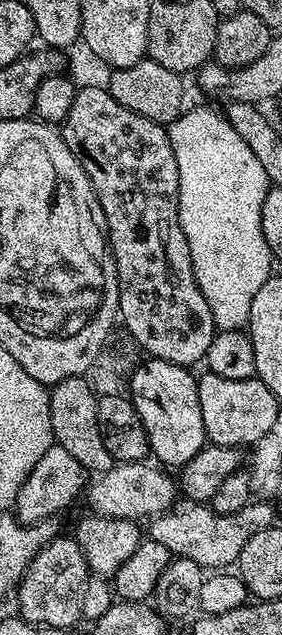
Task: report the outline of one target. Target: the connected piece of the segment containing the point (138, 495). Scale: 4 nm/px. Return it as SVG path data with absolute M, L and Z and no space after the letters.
M124 461L116 463L107 473L99 473L89 482L84 493L84 501L90 504L89 512L100 517L145 522L159 517L175 508L180 489L166 473L165 468L146 461Z

